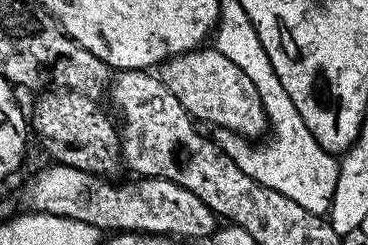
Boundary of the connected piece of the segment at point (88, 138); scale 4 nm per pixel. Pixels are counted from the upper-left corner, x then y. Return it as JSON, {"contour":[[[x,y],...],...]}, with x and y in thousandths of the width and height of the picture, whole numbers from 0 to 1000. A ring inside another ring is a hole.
{"contour":[[[133,371],[120,384],[122,465],[103,486],[101,510],[111,522],[111,592],[136,624],[141,653],[160,673],[182,682],[215,682],[215,698],[255,706],[272,722],[304,727],[321,686],[332,686],[329,567],[321,514],[264,433],[255,400],[226,396],[217,380],[185,371]]]}

